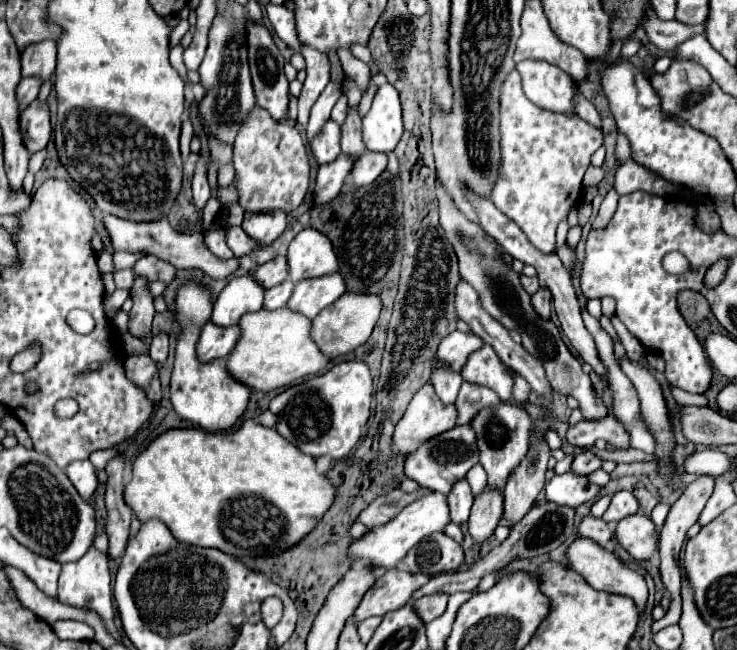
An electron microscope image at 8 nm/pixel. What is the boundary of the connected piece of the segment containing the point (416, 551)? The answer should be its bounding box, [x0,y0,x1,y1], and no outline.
[403,532,463,576]

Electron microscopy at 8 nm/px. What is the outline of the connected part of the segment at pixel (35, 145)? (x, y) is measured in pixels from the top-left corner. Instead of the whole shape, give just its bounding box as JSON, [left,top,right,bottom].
[19,102,51,154]

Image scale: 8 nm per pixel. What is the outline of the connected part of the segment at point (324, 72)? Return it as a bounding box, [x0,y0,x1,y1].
[297,42,329,126]

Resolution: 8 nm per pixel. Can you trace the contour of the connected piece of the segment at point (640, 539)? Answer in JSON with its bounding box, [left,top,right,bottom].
[615,514,657,560]

